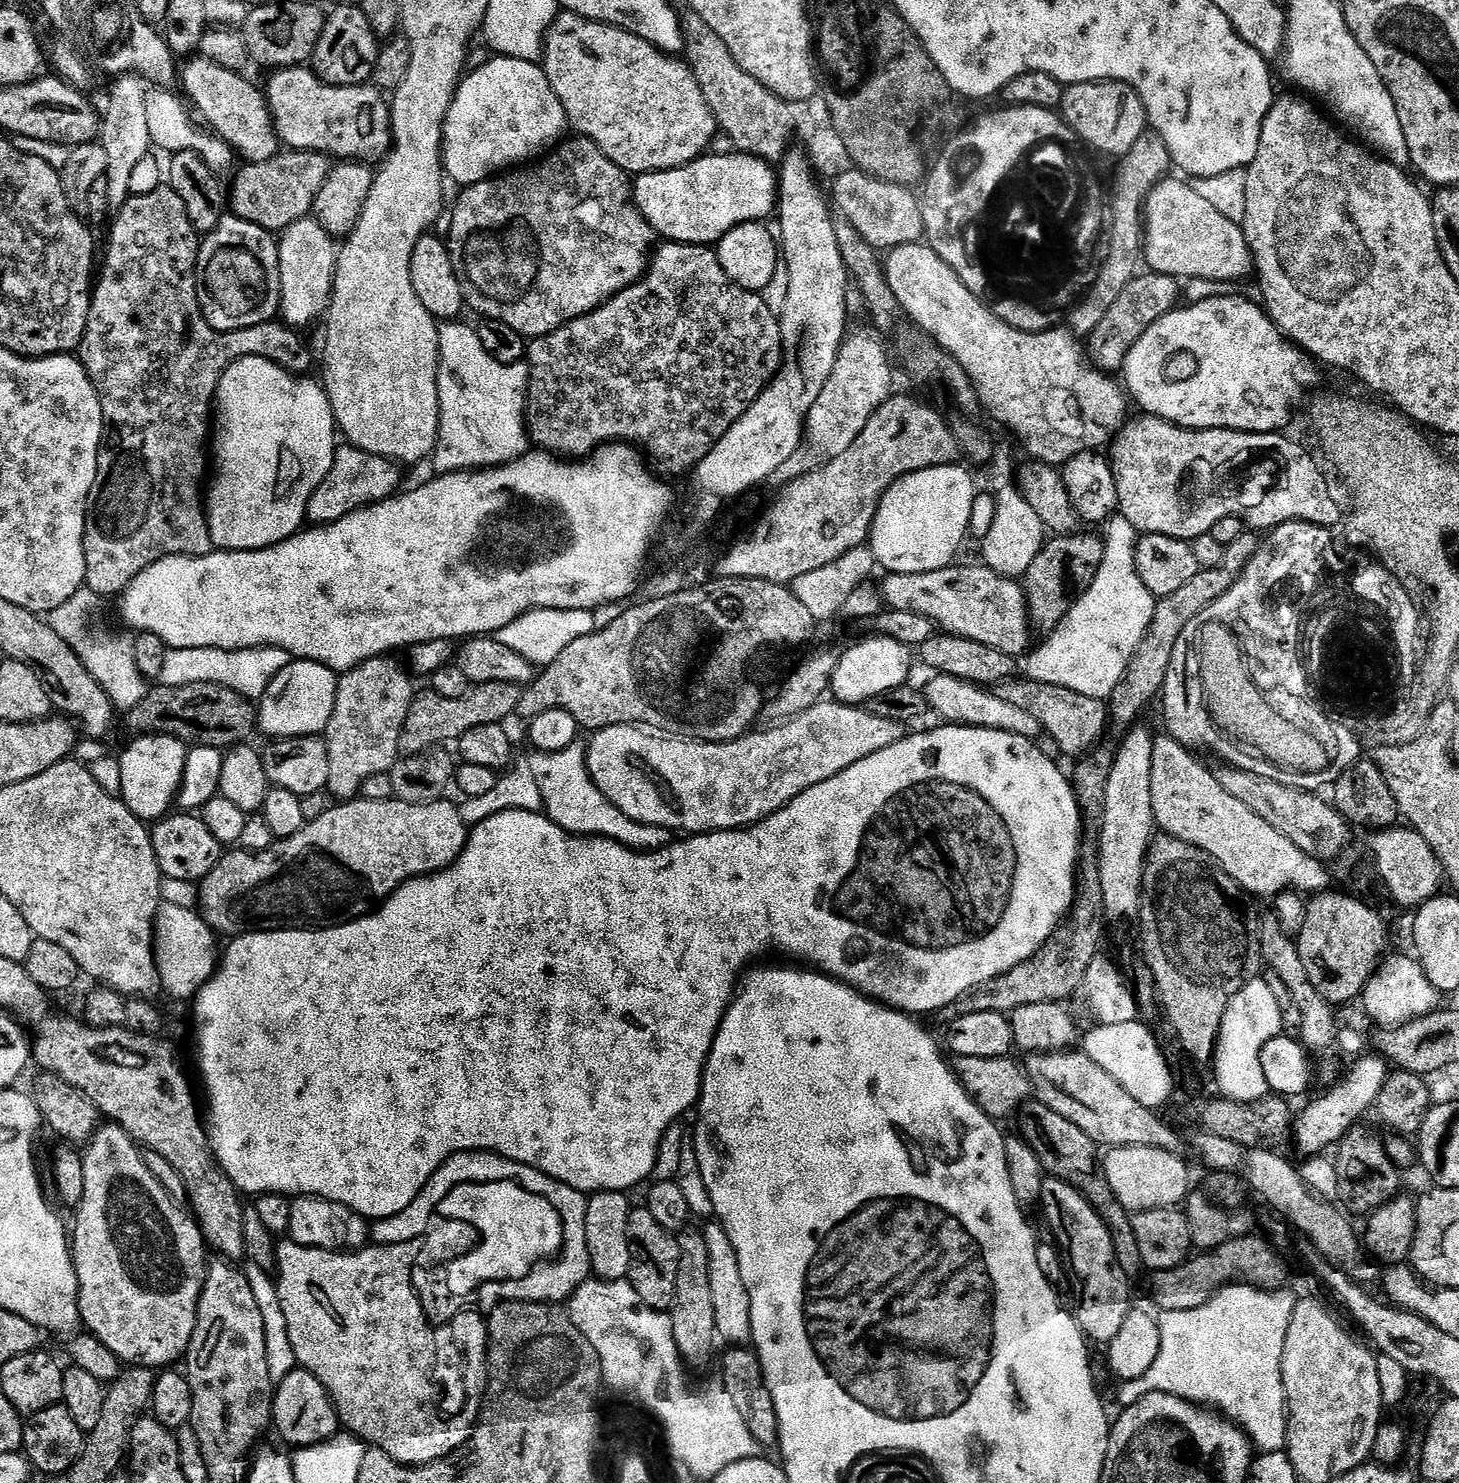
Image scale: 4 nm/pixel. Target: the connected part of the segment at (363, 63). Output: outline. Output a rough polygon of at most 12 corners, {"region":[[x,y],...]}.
{"region":[[359,6],[327,13],[310,64],[334,86],[369,83],[381,45]]}

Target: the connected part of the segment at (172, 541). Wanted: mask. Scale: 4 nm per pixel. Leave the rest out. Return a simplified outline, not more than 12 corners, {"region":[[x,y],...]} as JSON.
{"region":[[171,187],[115,215],[78,359],[107,424],[86,586],[214,550],[229,363],[308,374],[283,322],[216,332]]}

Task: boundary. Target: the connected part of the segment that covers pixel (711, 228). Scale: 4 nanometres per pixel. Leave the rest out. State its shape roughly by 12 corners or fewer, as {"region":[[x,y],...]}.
{"region":[[745,152],[642,172],[657,237],[716,246],[777,211],[778,172]]}

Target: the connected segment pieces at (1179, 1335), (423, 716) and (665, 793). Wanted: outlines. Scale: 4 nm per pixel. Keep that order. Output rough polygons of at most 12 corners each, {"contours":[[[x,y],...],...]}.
{"contours":[[[1229,1284],[1160,1312],[1121,1405],[1164,1392],[1288,1446],[1280,1367],[1297,1297]],[[510,682],[446,698],[417,691],[400,751],[416,756],[504,724],[525,689]],[[821,702],[709,742],[638,724],[587,741],[624,814],[746,828],[903,740]]]}

